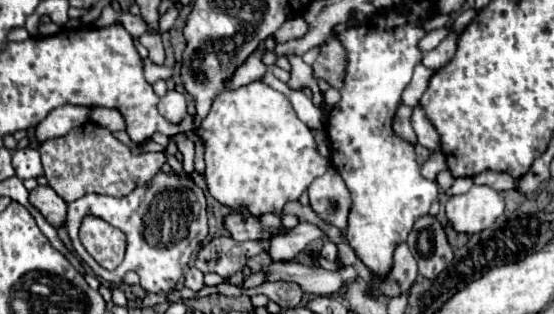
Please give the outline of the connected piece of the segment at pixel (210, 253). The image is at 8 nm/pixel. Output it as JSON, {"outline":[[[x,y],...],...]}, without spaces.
{"outline":[[[217,237],[201,247],[195,257],[195,267],[203,273],[217,273],[223,279],[229,279],[247,265],[249,257],[265,249],[265,241],[239,243],[233,237]]]}

